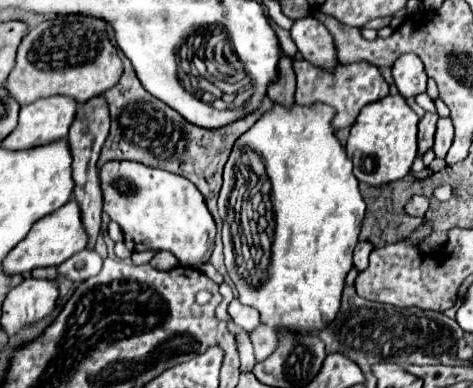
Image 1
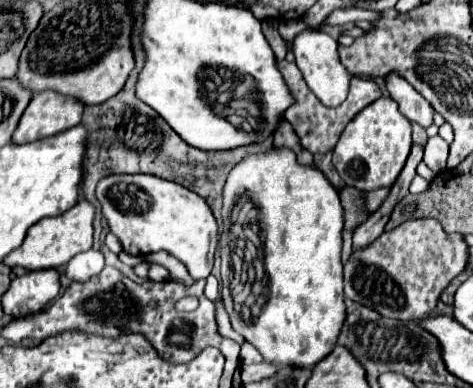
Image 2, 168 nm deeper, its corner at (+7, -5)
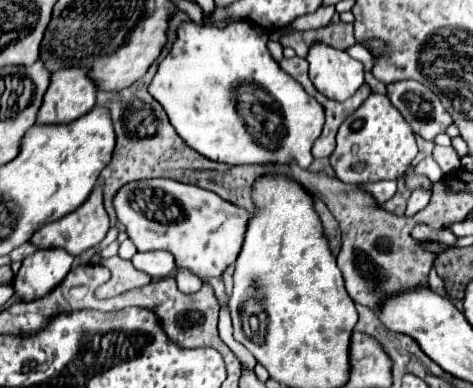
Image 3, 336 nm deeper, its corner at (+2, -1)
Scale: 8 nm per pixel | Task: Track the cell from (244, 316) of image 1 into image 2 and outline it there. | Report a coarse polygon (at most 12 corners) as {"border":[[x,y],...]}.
{"border":[[250,343],[242,345],[242,363],[260,363],[260,355]]}

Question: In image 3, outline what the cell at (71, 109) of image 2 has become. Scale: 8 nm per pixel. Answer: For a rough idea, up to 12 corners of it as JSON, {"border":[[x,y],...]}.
{"border":[[61,69],[35,123],[71,123],[93,109],[85,69]]}

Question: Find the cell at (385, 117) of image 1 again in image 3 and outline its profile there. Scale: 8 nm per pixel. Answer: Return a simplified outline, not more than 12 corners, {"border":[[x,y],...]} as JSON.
{"border":[[371,93],[339,127],[343,183],[405,175],[417,143],[389,97]]}

